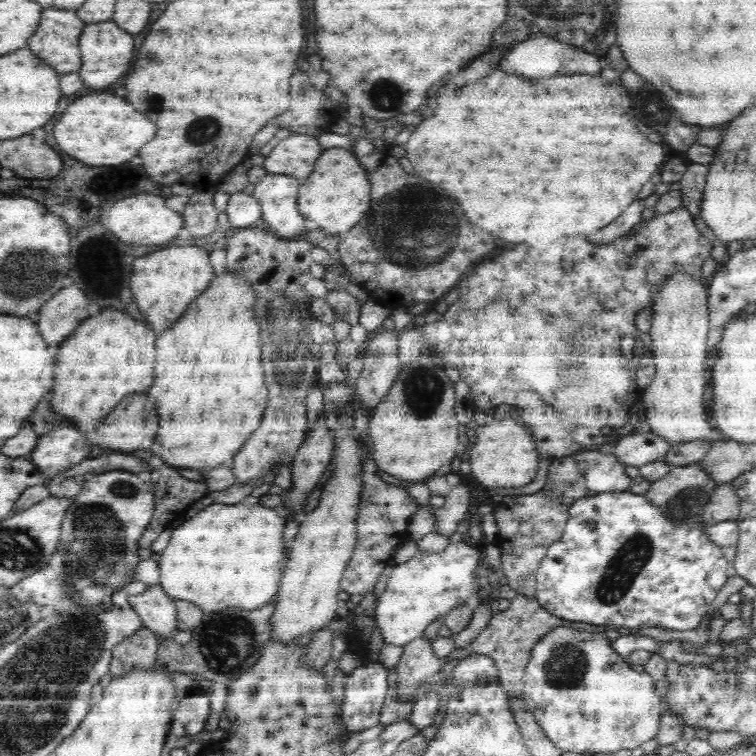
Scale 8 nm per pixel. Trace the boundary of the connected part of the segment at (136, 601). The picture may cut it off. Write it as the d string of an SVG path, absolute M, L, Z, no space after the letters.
M159 586L151 588L143 594L129 596L129 604L144 626L155 632L159 639L172 639L178 632L178 610L174 599L170 599Z

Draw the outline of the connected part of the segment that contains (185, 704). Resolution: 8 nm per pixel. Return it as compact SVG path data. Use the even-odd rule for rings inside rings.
M208 691L200 694L192 693L177 703L170 729L172 733L181 737L202 732L211 714Z

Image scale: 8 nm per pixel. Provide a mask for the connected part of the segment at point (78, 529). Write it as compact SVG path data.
M110 470L94 475L83 484L83 491L73 497L73 504L64 515L60 527L59 548L51 556L52 564L23 579L13 587L13 595L20 602L36 602L40 607L52 606L54 614L96 614L112 608L111 595L135 582L134 572L140 562L138 540L152 520L155 502L147 478L132 472Z

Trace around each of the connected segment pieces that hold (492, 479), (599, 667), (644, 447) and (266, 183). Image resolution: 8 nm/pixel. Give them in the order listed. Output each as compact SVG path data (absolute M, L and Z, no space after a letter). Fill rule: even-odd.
M500 418L499 421L489 419L488 423L480 425L476 429L475 443L468 444L470 458L466 469L482 487L488 489L526 486L536 478L538 464L541 460L532 438L533 436L528 434L528 430L514 419L502 420Z
M556 626L547 633L530 652L530 660L525 668L523 694L536 723L560 750L610 755L623 748L632 751L656 738L664 712L662 702L655 694L655 679L647 672L640 674L633 670L601 633L576 630L572 626Z
M635 432L620 437L614 443L612 453L624 465L639 467L665 458L670 448L670 441L666 437L659 436L659 433Z
M270 173L255 185L253 195L260 203L262 219L275 235L288 238L304 230L304 218L298 209L298 193L301 183L302 181L290 175Z

